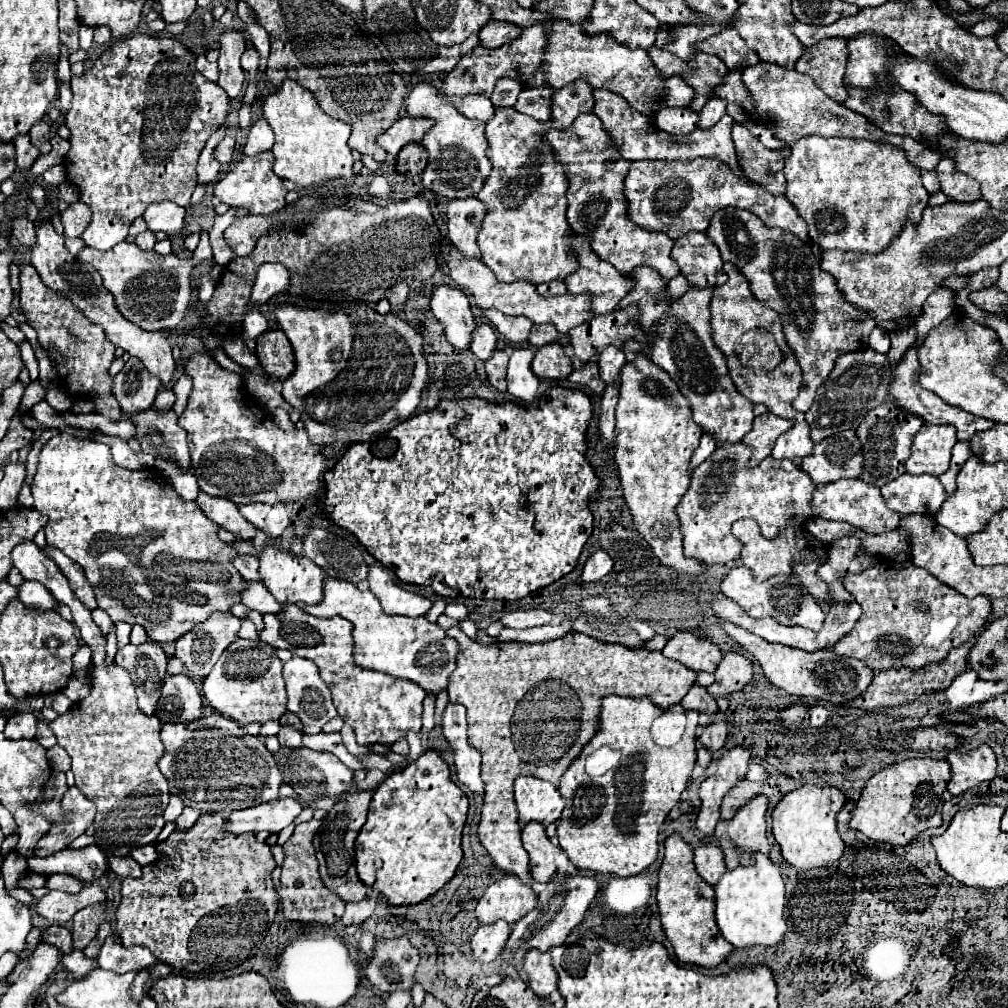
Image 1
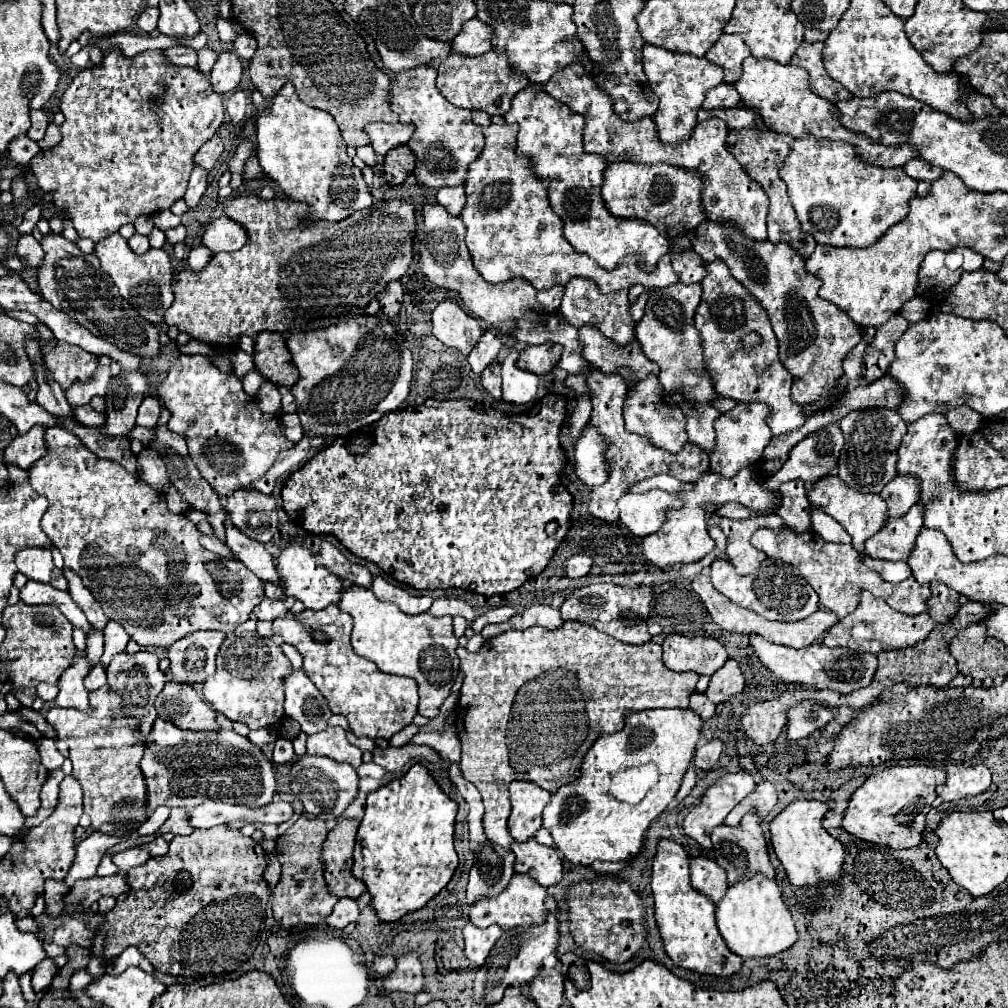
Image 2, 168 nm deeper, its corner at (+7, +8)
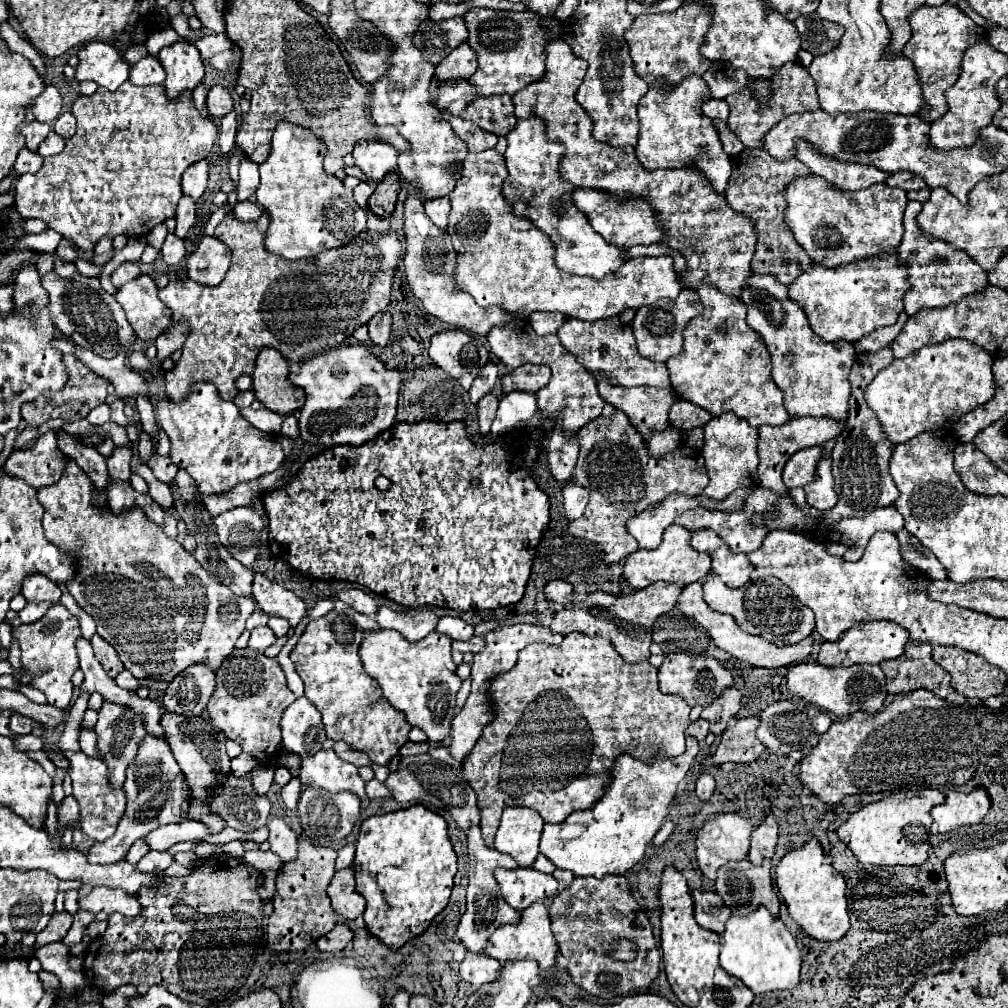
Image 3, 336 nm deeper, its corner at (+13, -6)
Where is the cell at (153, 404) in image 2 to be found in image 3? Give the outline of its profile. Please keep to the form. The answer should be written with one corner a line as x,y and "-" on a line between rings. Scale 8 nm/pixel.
142,434
138,442
138,456
142,462
148,462
148,456
152,456
152,440
148,434

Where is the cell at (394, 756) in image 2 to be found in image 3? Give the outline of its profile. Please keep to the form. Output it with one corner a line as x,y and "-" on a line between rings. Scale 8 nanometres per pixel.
420,754
420,756
408,756
402,758
400,766
396,772
392,772
386,780
386,786
394,792
394,798
402,806
412,806
412,804
424,804
434,810
446,810
458,824
460,830
468,834
468,828
472,824
480,826
480,808
478,808
478,796
472,790
472,786
464,780
460,768
452,768
444,762
434,760
430,754

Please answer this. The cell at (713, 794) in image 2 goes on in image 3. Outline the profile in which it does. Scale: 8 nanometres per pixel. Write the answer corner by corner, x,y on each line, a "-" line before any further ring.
718,814
706,820
696,838
696,858
702,874
716,880
716,870
726,862
748,858
752,824
742,814

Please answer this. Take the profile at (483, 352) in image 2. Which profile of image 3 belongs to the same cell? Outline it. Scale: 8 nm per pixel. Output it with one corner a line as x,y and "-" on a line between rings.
488,362
488,364
484,366
484,370
480,372
480,376
476,378
476,382
472,384
472,388
470,388
470,402
476,406
478,400
480,400
482,396
486,396
486,394
494,388
496,380
498,380
498,368
496,368
496,364

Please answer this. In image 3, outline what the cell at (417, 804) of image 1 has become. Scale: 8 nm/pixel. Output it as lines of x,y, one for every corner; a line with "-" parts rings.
422,804
390,812
386,816
368,818
360,826
360,836
356,842
356,860
352,868
356,876
356,890
366,898
364,920
368,932
392,950
402,948
410,938
416,938
426,932
432,918
440,914
448,904
452,882
456,876
456,854
448,840
446,820
440,814
424,808

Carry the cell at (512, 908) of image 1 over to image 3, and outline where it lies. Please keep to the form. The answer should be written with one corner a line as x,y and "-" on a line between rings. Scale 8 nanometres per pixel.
536,902
528,906
526,910
522,910
522,918
518,924
506,924
506,926
496,928
496,932
490,936
488,946
486,946
486,954
496,958
500,964
506,964
508,960
524,960
524,958
536,960
540,966
540,978
546,980
548,984
556,982
558,950
560,948
550,930
550,916
548,916
548,908
544,902

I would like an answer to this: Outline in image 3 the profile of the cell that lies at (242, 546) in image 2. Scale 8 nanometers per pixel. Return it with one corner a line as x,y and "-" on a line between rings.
254,574
254,598
268,616
280,616
288,620
290,628
296,628
302,618
308,616
306,604
286,588
270,582
264,574

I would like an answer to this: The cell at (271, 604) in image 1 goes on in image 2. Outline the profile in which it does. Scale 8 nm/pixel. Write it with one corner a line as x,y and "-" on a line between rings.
260,598
260,604
254,608
254,614
258,620
276,620
288,612
288,606
284,600
272,600
272,598

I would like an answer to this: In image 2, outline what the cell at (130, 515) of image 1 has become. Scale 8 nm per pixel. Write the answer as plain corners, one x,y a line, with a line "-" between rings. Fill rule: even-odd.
52,426
44,432
46,438
46,448
48,452
30,466
30,486
42,494
44,498
48,498
50,506
42,518
42,530
46,532
46,536
56,544
56,548
62,552
64,556
64,564
68,568
72,568
82,582
86,584
86,588
94,594
94,598
100,602
104,614
110,620
116,620
124,626
124,630
130,634
132,640
136,640
142,648
146,646
162,646
162,648
170,648
178,638
196,632
196,630
222,630
222,632
232,632
240,622
250,618
250,612
254,610
254,606
258,604
258,600
264,596
262,590
262,580
254,578
254,574
250,570
242,570
238,568
240,564
236,560
228,560
228,558
220,558
218,554
208,552
206,548
202,548
200,538
202,532
188,520
186,514
172,514
166,506
166,498
164,494
160,494
158,490
150,488
146,482
142,482
136,474
128,472
124,466
118,466
118,462
114,460
104,460
104,458
96,458
96,454
92,454
86,446
82,446
82,442
78,442
78,436
70,434
68,430
60,428
60,426
-
92,568
102,568
102,574
92,574

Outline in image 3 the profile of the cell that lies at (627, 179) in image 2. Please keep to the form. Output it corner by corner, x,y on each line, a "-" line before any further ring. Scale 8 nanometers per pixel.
576,188
572,190
572,202
588,218
590,226
612,246
630,248
636,244
656,244
664,236
664,232
656,226
656,216
650,208
650,202
646,200
634,200
634,198
612,200
606,196
606,192

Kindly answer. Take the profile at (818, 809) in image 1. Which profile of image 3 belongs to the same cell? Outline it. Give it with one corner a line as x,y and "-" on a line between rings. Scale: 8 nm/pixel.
816,838
808,840
802,848
788,852
778,868
776,868
776,884
778,892
788,906
790,916
794,922
812,938
820,942
834,942
846,936
850,928
850,918
848,918
848,908
846,908
846,884
844,878
834,870
832,864
828,864
822,846
818,844

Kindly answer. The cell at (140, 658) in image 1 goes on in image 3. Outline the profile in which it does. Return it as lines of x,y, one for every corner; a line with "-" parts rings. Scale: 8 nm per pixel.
104,702
102,710
98,712
98,724
94,730
98,734
98,750
102,754
102,760
108,766
108,782
112,784
112,788
120,788
124,784
124,772
126,772
130,760
138,752
138,742
146,736
142,716
136,716
126,706

